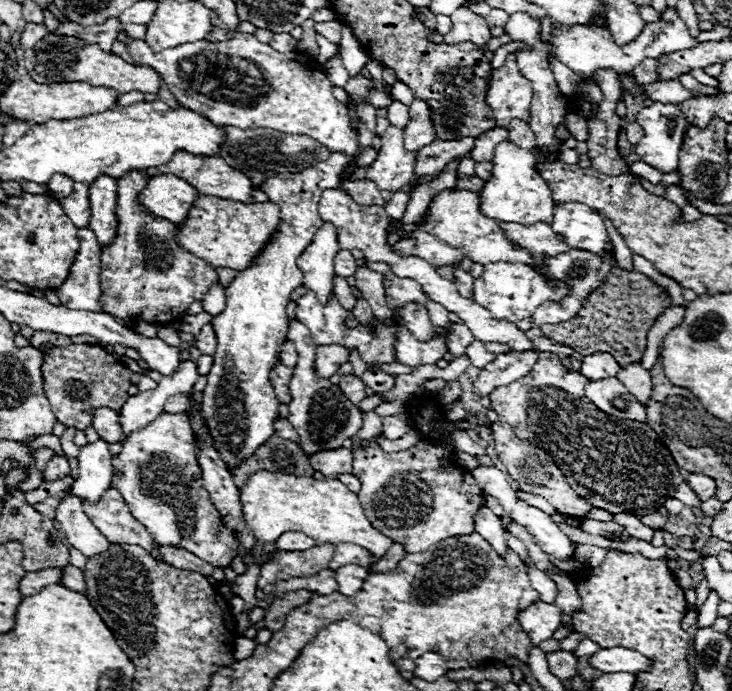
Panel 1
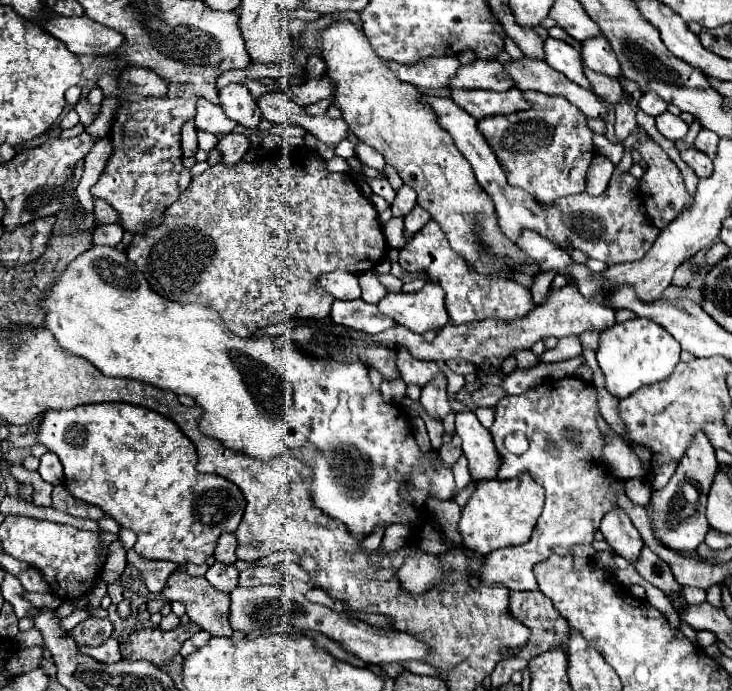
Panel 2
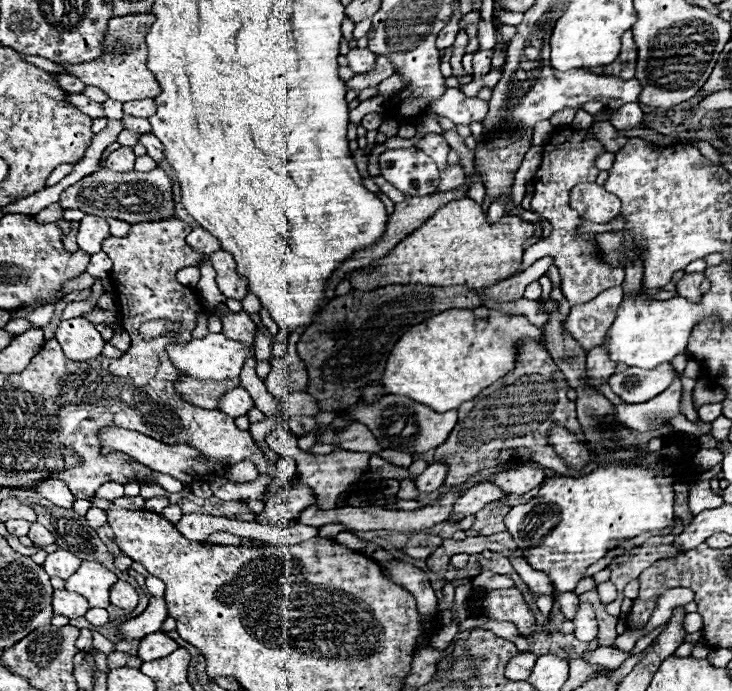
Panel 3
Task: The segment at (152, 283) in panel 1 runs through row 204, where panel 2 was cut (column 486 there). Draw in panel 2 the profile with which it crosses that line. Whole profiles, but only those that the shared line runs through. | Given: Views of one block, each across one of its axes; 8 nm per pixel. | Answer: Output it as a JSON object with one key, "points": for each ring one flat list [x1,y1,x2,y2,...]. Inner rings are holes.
{"points":[[534,90,524,92,524,96,528,102,534,102,530,110,496,114,478,122,478,130,502,164,508,184,528,190,546,204,560,196,584,192,586,172,594,158,592,130,584,114,566,98,546,96]]}

